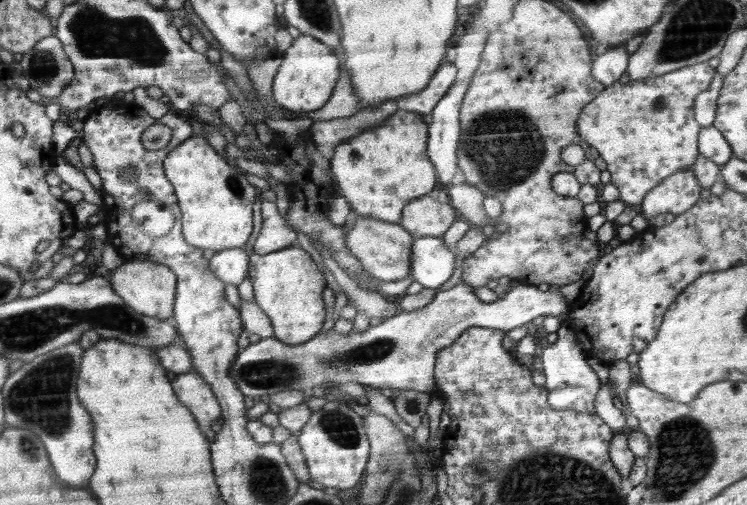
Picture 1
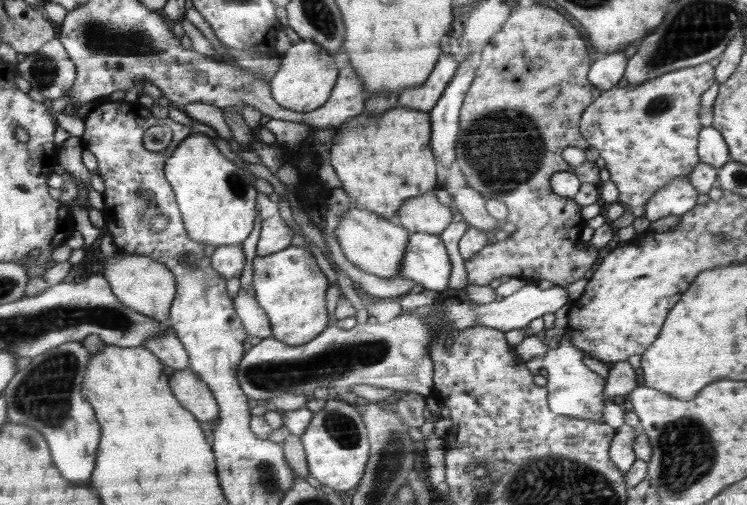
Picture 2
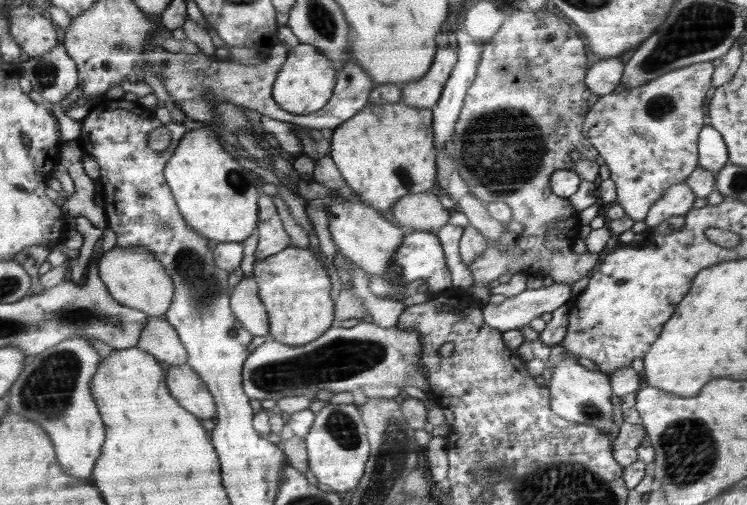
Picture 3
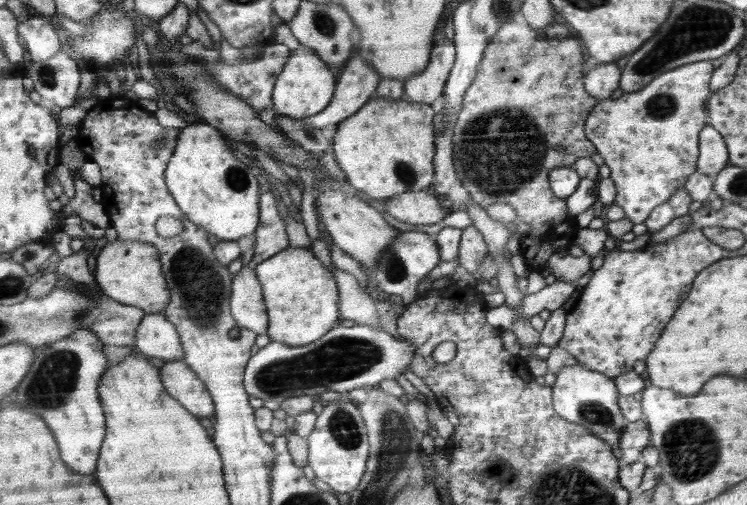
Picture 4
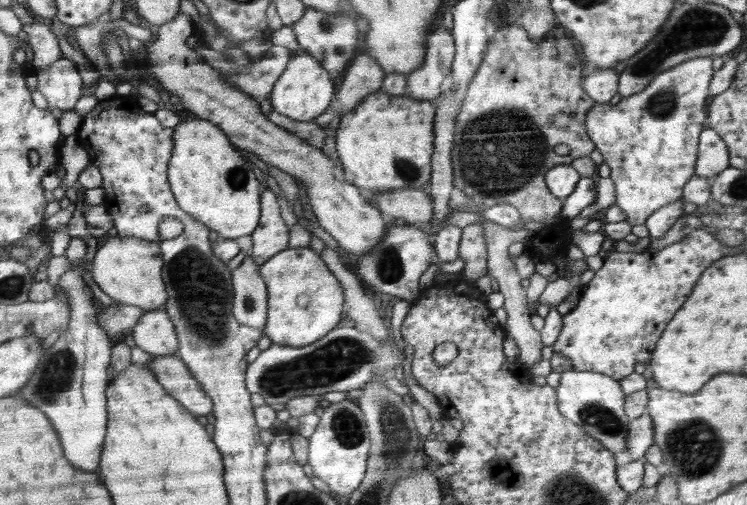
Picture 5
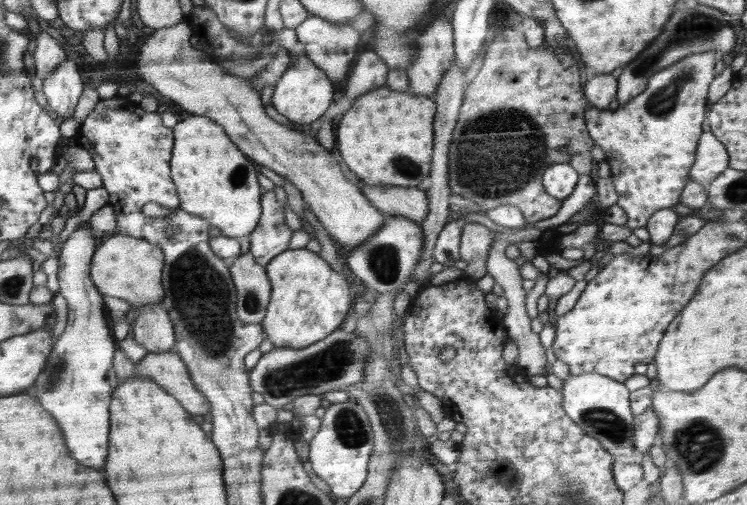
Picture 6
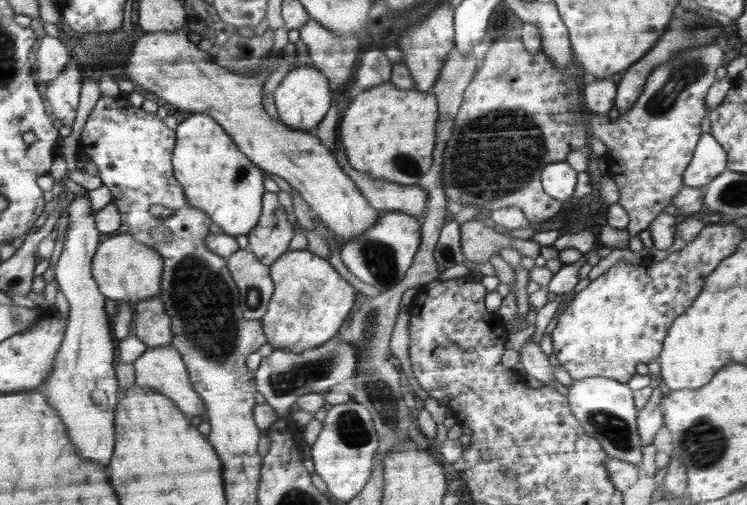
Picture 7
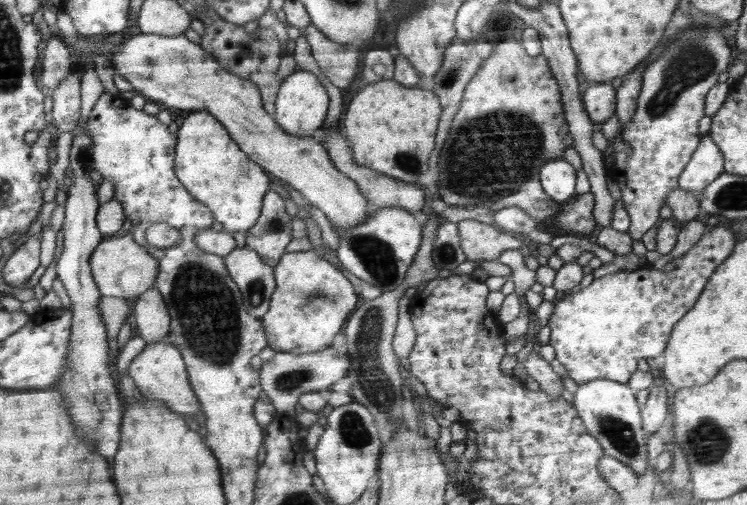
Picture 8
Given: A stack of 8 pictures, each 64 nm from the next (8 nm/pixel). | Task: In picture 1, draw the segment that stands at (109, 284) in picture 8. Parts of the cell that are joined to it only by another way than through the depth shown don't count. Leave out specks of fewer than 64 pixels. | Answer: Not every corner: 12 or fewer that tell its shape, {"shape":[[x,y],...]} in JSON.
{"shape":[[125,259],[111,270],[116,294],[148,317],[174,317],[171,267]]}

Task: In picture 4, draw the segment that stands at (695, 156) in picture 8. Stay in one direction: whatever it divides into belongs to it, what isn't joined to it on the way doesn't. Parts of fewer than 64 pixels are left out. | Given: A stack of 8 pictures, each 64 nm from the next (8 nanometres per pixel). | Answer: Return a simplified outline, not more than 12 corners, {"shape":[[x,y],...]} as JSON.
{"shape":[[700,133],[698,172],[716,176],[729,162],[722,135]]}

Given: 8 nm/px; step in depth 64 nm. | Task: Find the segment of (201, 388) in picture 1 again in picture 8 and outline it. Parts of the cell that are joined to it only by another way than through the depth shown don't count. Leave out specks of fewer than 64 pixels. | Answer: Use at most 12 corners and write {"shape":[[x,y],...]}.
{"shape":[[147,343],[127,372],[139,396],[202,410],[178,347]]}

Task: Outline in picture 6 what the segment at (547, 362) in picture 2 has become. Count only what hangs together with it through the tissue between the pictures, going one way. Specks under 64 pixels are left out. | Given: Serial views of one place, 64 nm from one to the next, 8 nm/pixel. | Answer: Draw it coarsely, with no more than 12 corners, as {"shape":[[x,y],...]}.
{"shape":[[569,375],[564,410],[615,459],[635,454],[628,387]]}

